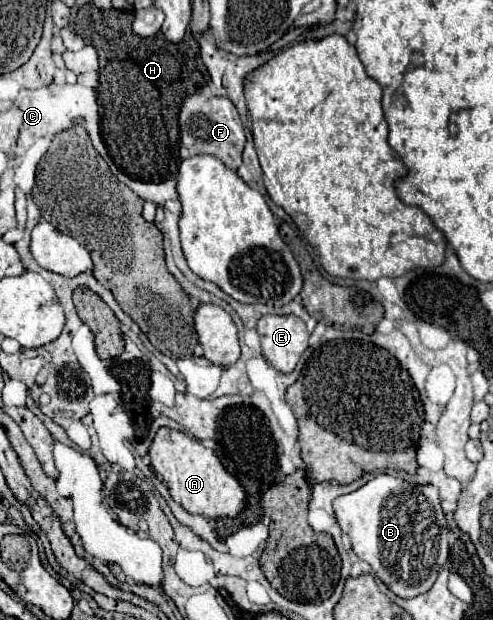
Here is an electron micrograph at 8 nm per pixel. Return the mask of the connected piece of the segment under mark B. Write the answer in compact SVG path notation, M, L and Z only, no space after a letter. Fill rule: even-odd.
M381 474L353 494L333 502L335 518L349 534L355 554L365 560L377 578L399 598L413 598L427 592L449 558L447 518L441 510L435 486L413 486L403 478Z

